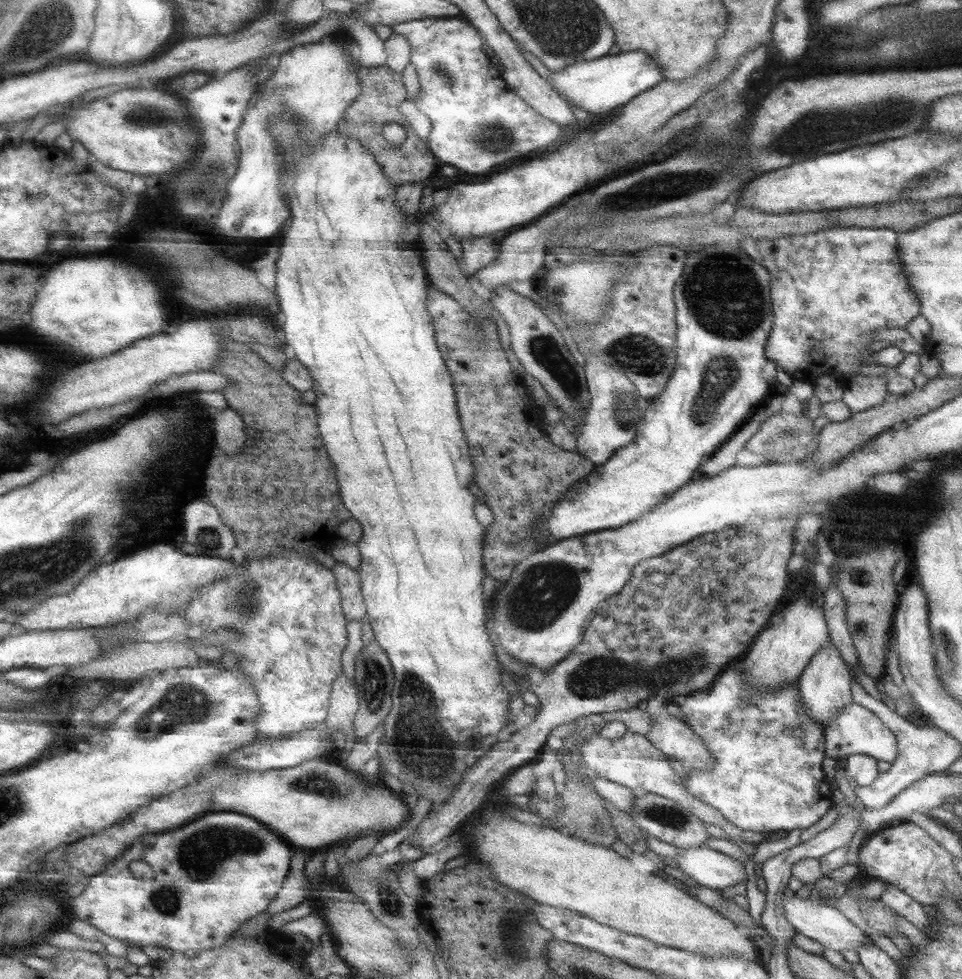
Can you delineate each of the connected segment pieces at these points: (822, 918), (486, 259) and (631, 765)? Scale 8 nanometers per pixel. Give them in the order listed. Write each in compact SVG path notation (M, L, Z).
M794 893L791 897L782 896L782 909L787 922L791 923L796 932L807 936L807 938L811 938L811 940L815 940L815 942L819 942L821 946L825 946L829 950L841 952L841 950L850 949L853 952L858 952L858 948L869 940L867 932L853 925L834 906L817 904L809 898L799 899Z
M479 235L478 237L462 238L463 255L461 264L465 266L463 274L468 278L484 266L496 260L494 243L499 243L500 237Z
M592 730L587 735L586 742L580 746L580 759L590 775L595 773L599 777L627 788L643 788L645 792L671 799L673 802L688 808L703 823L721 828L723 834L732 843L745 842L743 829L733 826L731 822L727 822L723 818L724 816L718 810L709 807L708 804L702 803L697 797L689 794L686 786L682 783L682 778L675 774L675 770L669 764L669 759L660 750L653 748L653 745L647 742L643 736L634 732L627 732L625 736L617 740L607 740L597 736L596 731Z

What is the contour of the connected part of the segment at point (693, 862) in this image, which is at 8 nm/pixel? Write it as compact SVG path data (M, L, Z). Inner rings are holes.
M706 844L680 848L675 860L683 873L707 888L721 891L727 886L752 880L750 869Z

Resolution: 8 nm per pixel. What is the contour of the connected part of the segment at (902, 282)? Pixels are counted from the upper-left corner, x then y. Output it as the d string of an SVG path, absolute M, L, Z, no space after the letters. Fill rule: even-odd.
M827 227L807 234L786 234L777 238L753 238L741 237L735 244L739 250L747 253L755 264L763 265L763 268L769 273L770 301L774 314L773 324L769 331L766 345L764 346L764 355L767 361L775 363L776 368L780 368L785 374L796 382L804 383L814 382L818 376L831 376L835 382L845 385L849 379L854 376L854 368L869 365L864 362L865 358L872 356L874 352L866 350L872 342L870 336L878 328L904 328L906 324L919 314L918 300L916 294L912 291L906 276L902 271L902 264L896 255L895 243L897 235L901 232L888 228L867 228L867 227Z

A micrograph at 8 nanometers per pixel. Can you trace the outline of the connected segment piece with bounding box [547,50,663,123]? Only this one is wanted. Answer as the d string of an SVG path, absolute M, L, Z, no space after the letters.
M635 50L635 52L619 52L615 56L601 55L593 61L575 63L559 72L552 72L547 82L550 84L551 90L557 94L563 94L563 98L565 97L577 108L581 108L591 116L610 112L607 114L609 123L615 110L619 110L635 95L645 92L659 83L663 78L661 71L653 58L649 58L645 52Z

